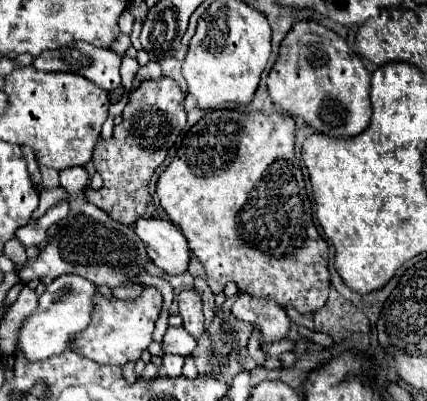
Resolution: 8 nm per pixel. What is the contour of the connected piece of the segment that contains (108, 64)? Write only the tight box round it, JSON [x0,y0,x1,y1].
[33,41,121,91]

